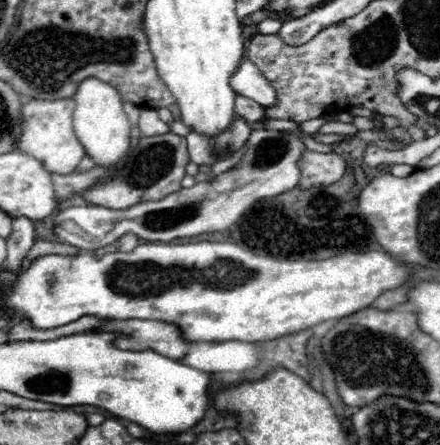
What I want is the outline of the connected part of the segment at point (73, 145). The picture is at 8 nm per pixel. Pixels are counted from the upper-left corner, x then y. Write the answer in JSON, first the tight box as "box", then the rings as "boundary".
{"box":[17,99,85,173],"boundary":[[[33,99],[33,101],[29,101],[23,107],[25,131],[21,135],[21,143],[17,143],[17,149],[39,159],[49,173],[75,171],[79,161],[85,155],[85,149],[79,143],[73,123],[71,123],[73,113],[75,113],[75,101],[73,99],[57,99],[57,101]]]}

